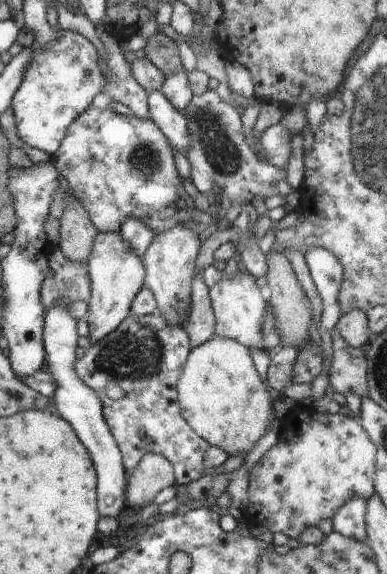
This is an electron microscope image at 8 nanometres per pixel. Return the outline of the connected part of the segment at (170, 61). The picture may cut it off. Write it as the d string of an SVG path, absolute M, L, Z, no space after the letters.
M156 31L146 47L142 49L146 58L166 77L172 73L184 72L179 50L175 41L169 39L163 32Z

